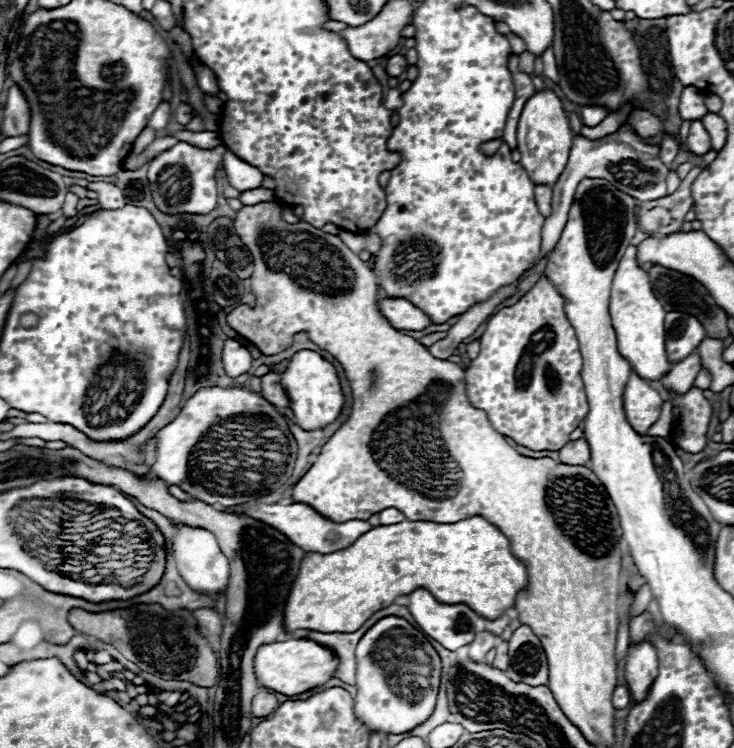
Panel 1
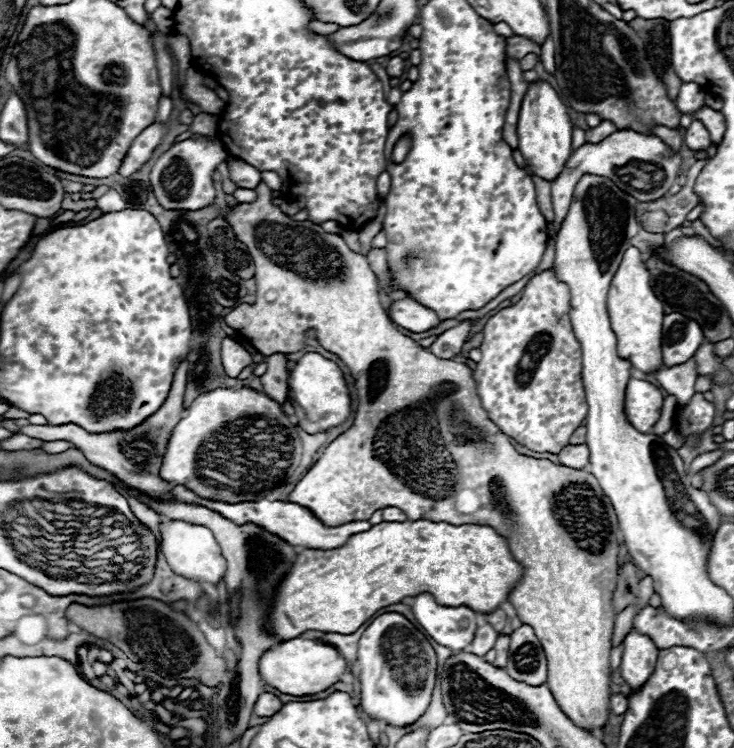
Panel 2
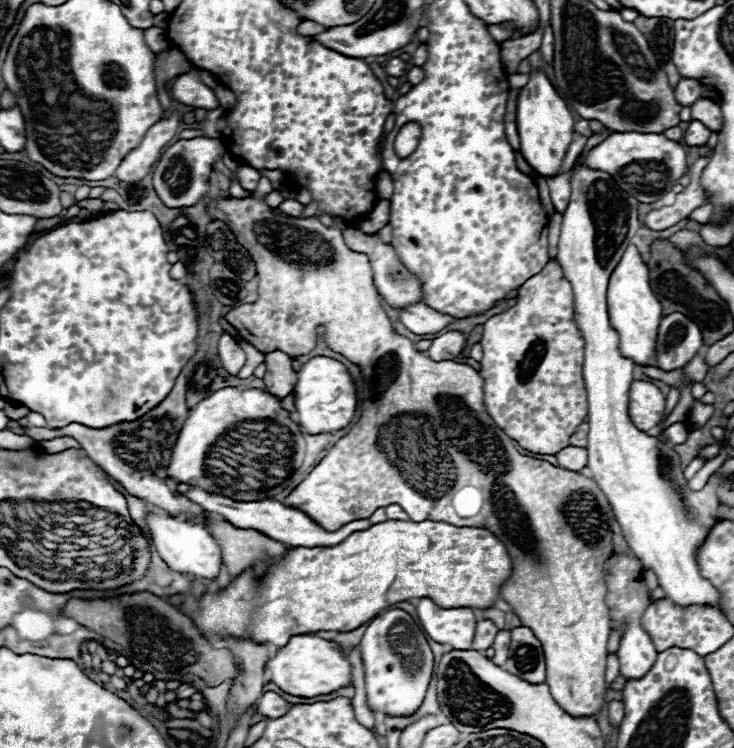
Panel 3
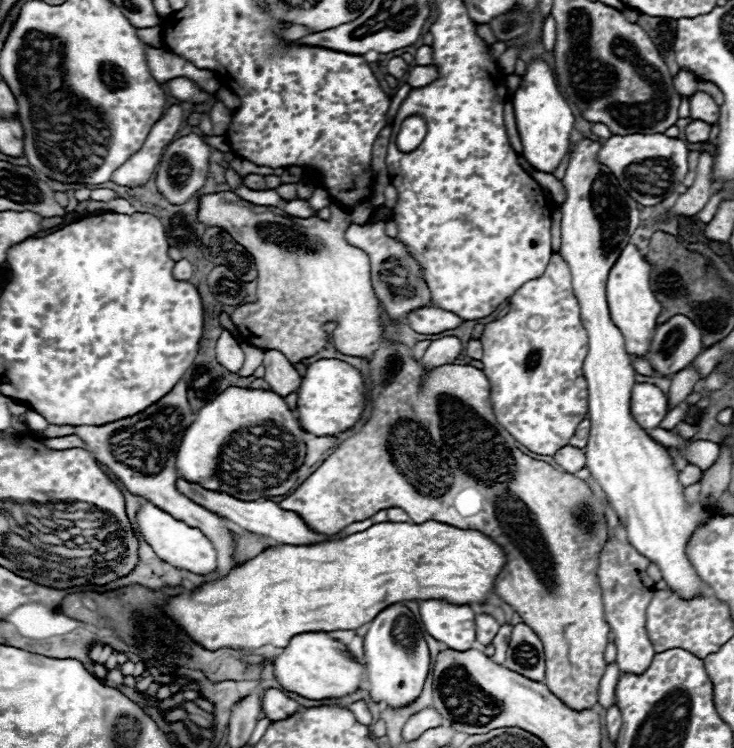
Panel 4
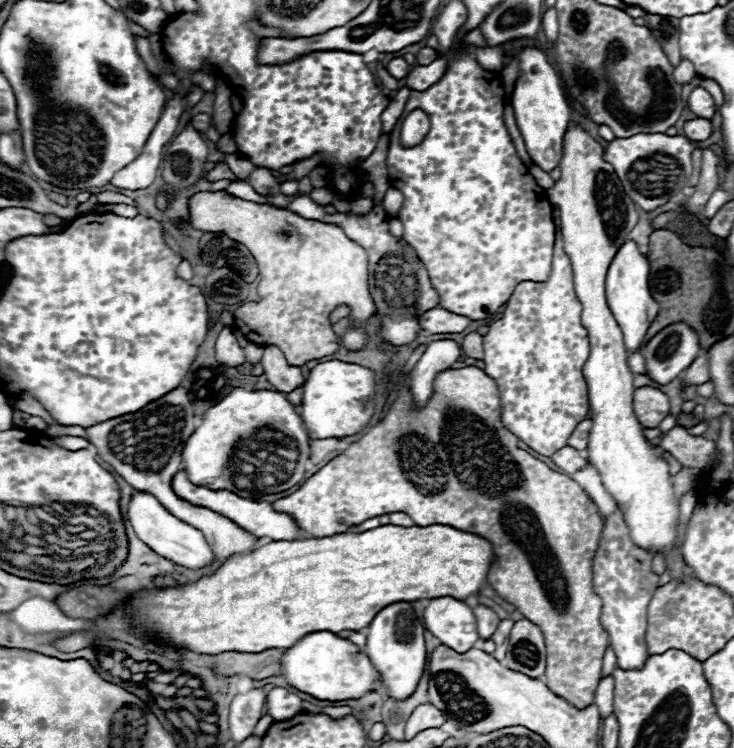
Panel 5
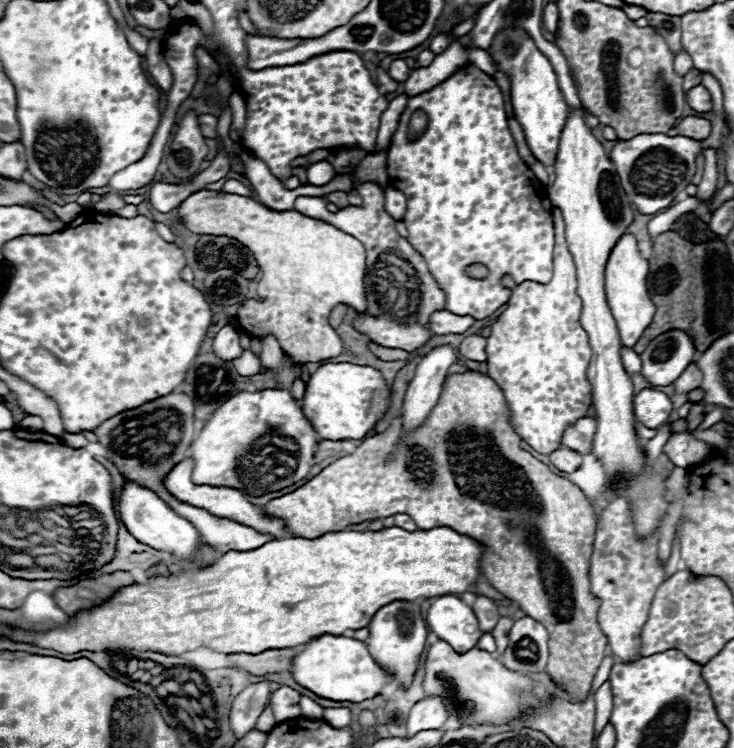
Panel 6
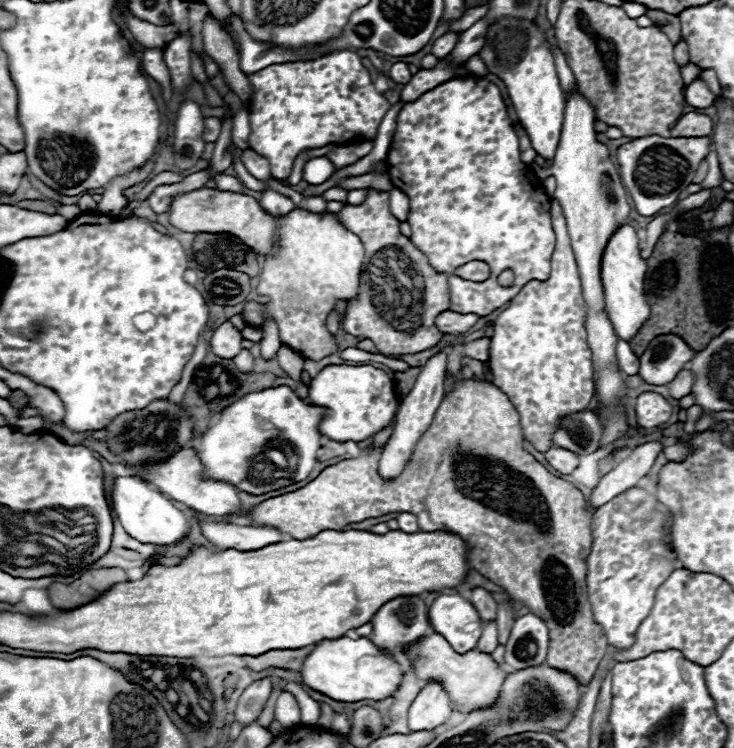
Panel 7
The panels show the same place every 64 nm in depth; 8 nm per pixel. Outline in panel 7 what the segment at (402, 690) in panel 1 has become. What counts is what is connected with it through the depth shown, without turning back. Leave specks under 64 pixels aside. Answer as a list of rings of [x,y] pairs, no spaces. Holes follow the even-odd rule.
[[[402,596],[402,598],[394,598],[390,602],[386,602],[372,618],[372,632],[374,638],[370,638],[380,650],[390,652],[404,668],[410,666],[408,656],[402,652],[404,646],[420,640],[422,636],[426,636],[430,632],[430,624],[428,624],[428,616],[426,616],[426,604],[420,596]]]

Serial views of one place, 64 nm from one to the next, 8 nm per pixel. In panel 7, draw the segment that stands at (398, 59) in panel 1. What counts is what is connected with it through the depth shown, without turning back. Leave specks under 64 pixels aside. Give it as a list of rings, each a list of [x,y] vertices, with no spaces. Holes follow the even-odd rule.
[[[396,62],[396,64],[392,64],[388,76],[390,76],[394,82],[398,82],[398,84],[406,84],[406,82],[412,78],[406,62]]]

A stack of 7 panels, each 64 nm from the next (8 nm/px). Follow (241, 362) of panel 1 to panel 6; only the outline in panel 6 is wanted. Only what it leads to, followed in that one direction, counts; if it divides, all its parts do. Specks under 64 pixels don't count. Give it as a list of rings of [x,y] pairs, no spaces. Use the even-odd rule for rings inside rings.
[[[226,324],[214,338],[212,344],[216,356],[220,356],[220,360],[236,360],[242,356],[242,346],[240,346],[240,338],[238,332],[232,324]]]

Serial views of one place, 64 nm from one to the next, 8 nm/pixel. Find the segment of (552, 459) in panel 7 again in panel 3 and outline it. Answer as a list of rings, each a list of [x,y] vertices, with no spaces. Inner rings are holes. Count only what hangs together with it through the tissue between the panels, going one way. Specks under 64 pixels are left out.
[[[566,446],[556,454],[556,458],[562,468],[572,470],[572,472],[580,472],[588,462],[588,450],[580,448],[580,446]]]

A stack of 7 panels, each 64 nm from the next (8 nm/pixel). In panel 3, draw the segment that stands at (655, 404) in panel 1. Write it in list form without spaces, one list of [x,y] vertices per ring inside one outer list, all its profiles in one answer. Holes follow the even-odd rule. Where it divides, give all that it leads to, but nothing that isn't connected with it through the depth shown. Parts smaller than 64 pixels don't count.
[[[634,380],[630,384],[628,414],[634,426],[642,432],[648,432],[650,428],[658,426],[658,422],[664,416],[664,404],[666,398],[658,386],[644,380]]]

